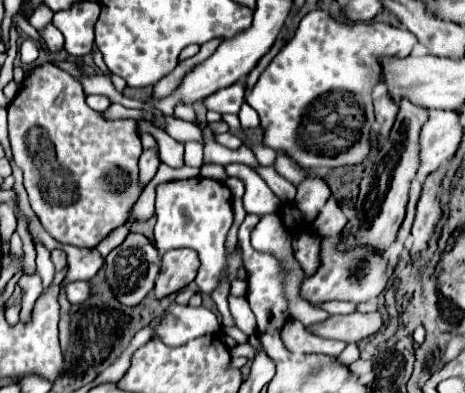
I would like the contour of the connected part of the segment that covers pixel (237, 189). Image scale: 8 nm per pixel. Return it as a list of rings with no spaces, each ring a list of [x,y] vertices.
[[[228,178],[228,180],[226,180],[226,186],[232,190],[232,209],[234,212],[234,200],[242,200],[245,192],[244,184],[242,184],[238,178]]]

